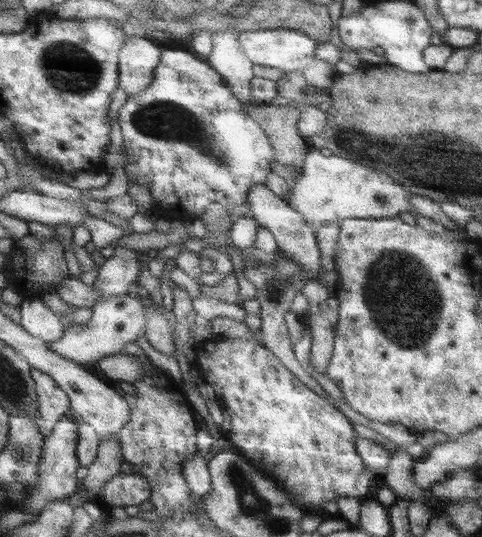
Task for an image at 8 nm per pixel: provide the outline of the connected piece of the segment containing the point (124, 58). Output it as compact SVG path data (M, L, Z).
M129 38L121 55L121 87L131 96L144 93L157 79L157 69L166 49L158 41Z

